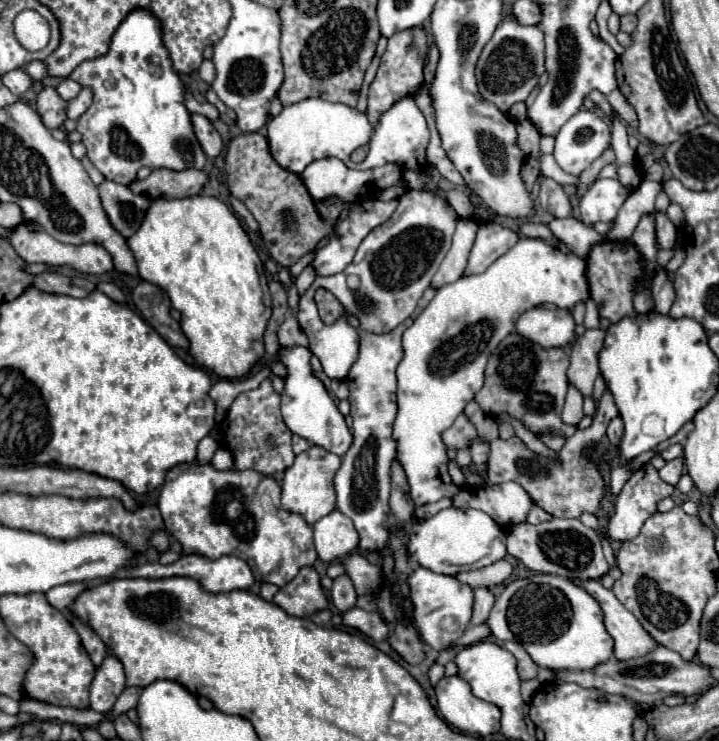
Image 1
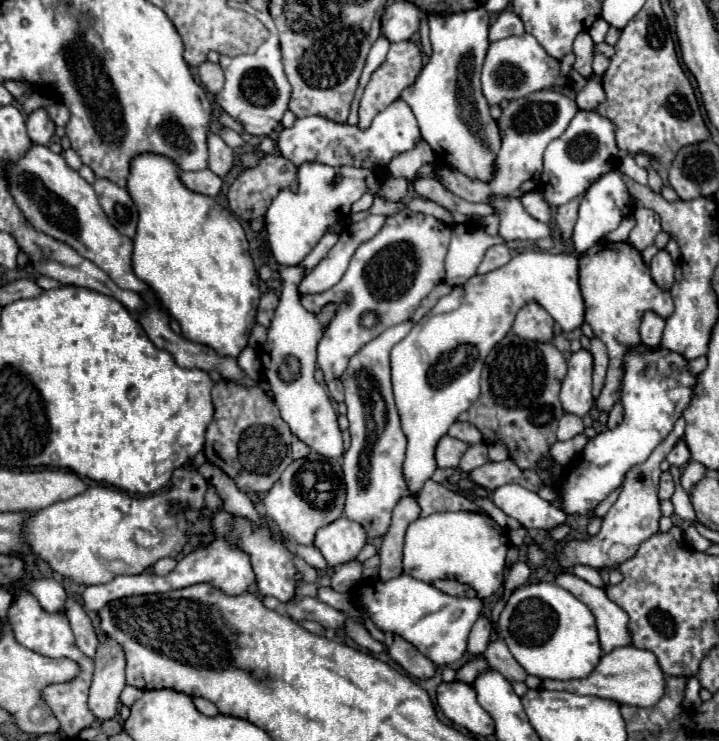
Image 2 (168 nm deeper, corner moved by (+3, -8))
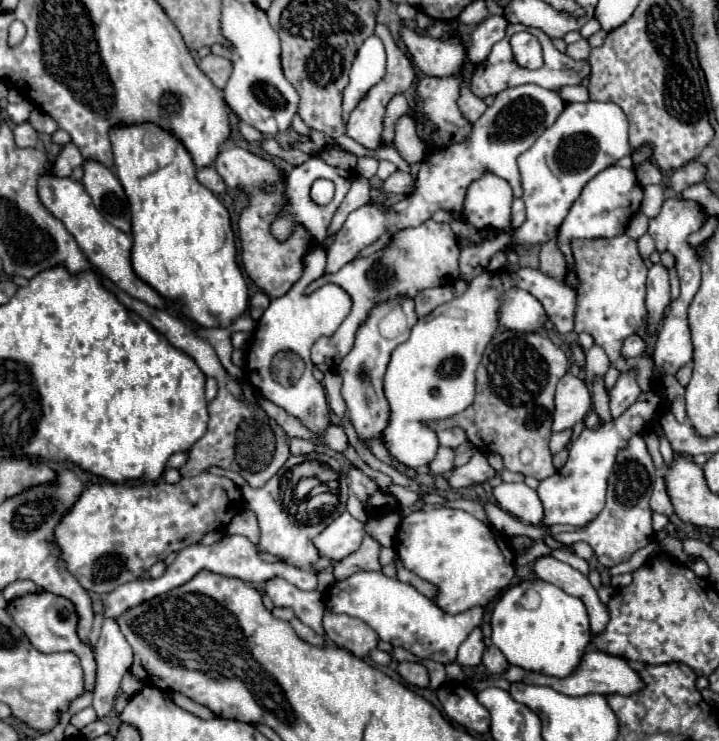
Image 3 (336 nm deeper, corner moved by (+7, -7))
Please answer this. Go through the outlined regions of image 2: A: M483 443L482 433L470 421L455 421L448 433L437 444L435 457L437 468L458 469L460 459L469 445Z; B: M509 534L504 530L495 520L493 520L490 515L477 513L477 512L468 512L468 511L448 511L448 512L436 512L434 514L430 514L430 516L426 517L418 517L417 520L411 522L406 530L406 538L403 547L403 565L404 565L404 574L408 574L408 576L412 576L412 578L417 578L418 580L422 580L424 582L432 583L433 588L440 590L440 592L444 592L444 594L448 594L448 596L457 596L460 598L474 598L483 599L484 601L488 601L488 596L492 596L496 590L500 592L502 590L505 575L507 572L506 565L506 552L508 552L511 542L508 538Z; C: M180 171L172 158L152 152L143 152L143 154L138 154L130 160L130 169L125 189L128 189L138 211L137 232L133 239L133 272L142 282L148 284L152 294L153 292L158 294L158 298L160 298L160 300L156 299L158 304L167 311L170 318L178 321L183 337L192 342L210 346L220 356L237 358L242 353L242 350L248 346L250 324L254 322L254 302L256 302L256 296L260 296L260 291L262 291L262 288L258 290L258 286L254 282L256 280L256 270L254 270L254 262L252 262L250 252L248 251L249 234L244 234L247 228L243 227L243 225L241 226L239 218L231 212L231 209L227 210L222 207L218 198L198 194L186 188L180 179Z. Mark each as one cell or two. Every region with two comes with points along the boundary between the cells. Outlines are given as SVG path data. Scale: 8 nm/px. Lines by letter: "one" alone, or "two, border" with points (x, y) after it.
A: two, border (447, 435), (457, 437), (468, 445)
B: two, border (430, 582), (438, 578), (452, 578), (469, 586), (477, 596)
C: one

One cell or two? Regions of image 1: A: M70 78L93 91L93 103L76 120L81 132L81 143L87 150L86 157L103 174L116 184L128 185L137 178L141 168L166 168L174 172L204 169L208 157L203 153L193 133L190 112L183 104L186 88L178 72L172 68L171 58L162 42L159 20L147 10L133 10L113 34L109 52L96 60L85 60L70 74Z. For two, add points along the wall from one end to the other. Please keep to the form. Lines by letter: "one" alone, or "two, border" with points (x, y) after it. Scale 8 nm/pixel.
A: one

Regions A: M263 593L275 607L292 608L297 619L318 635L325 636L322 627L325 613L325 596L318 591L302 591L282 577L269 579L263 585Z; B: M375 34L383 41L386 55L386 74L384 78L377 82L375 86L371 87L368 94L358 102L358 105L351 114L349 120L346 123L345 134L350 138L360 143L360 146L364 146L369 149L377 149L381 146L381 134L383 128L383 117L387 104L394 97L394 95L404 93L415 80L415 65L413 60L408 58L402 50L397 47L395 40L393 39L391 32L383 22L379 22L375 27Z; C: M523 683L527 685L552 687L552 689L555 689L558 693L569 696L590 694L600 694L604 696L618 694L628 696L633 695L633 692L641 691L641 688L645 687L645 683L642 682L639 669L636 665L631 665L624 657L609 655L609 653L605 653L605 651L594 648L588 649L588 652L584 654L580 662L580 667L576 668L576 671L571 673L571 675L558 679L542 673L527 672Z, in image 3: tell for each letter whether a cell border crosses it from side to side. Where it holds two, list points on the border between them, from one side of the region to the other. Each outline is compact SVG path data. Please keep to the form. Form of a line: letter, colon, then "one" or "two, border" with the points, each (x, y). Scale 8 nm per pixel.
A: one
B: one
C: one

